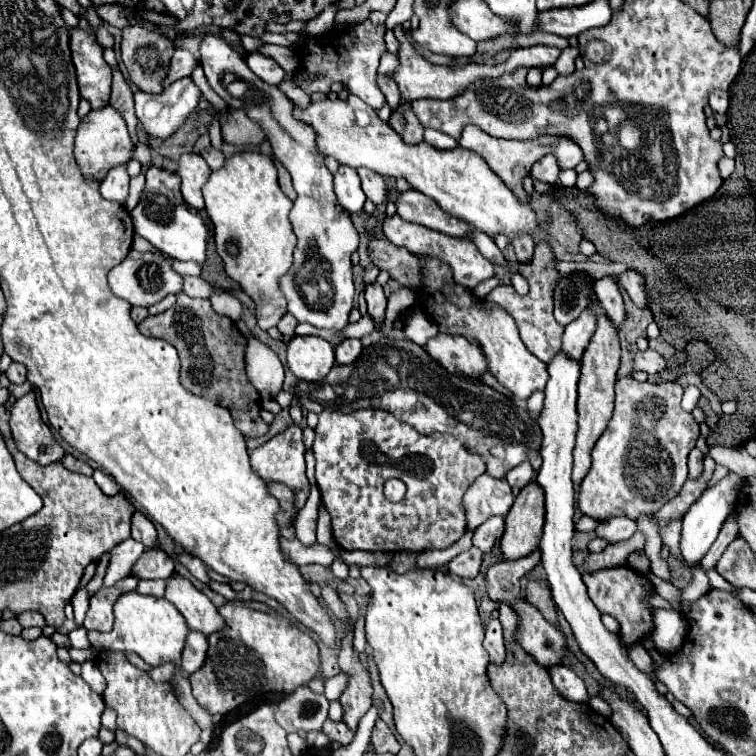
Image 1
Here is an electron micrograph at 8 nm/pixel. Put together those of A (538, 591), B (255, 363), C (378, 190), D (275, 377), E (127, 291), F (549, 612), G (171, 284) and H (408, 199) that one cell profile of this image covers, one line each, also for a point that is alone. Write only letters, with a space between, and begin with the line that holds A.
A F
B D
C
E G
H

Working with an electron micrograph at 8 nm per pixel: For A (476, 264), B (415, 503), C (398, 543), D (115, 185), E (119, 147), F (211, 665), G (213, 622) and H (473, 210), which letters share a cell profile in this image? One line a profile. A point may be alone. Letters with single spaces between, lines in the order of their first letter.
A
B C
D
E
F
G
H

